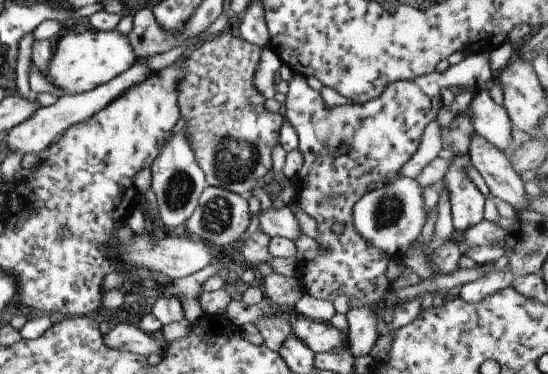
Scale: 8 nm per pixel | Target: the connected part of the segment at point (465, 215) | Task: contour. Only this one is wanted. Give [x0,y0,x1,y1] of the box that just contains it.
[444,155,485,233]

